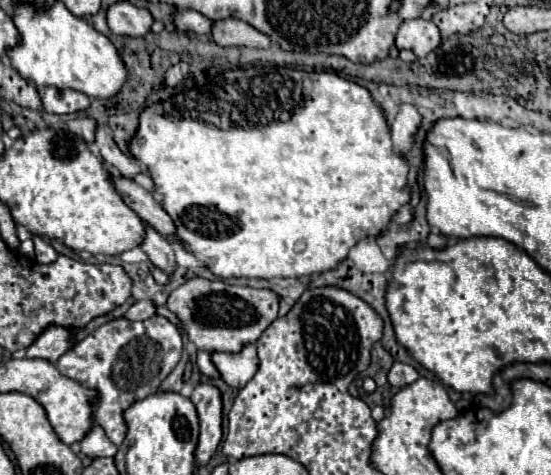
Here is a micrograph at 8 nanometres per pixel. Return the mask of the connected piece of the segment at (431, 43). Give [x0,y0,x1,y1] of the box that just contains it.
[397,18,441,58]

